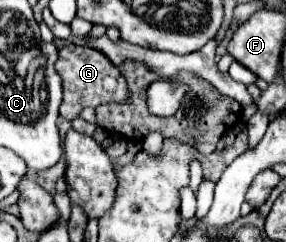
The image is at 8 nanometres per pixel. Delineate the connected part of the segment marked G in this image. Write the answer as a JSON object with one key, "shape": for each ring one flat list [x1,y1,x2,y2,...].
{"shape":[[74,43,64,45,56,61,56,71,64,81,64,101,60,105,60,117,68,121,76,119,84,107,98,107,102,103,112,103,112,101,114,103,128,101,126,79,120,75,118,67,114,67,110,59,106,59,106,55,102,55,96,49,90,49,86,45,80,47]]}

